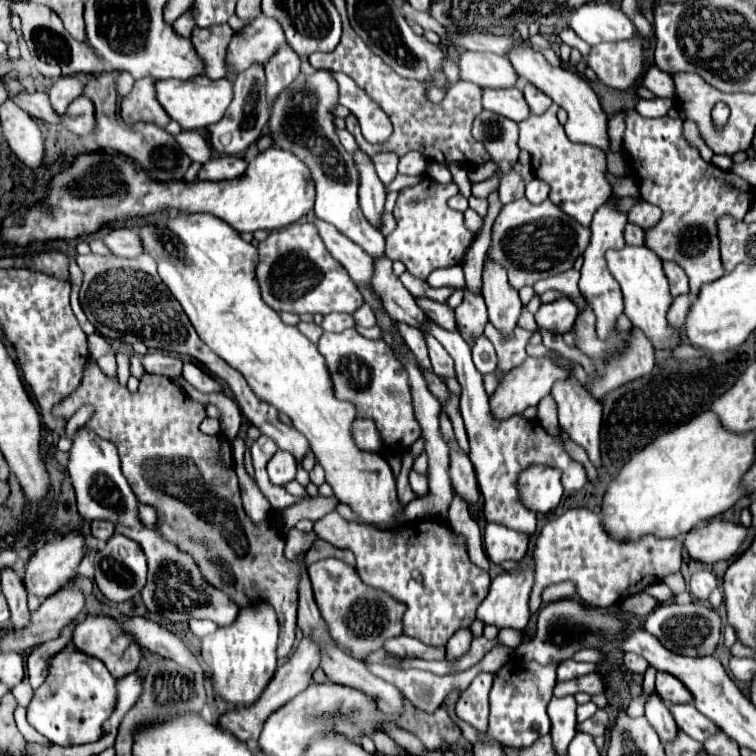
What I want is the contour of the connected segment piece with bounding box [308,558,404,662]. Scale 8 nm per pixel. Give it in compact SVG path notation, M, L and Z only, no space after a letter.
M324 558L308 566L308 578L318 610L328 624L330 636L336 640L336 644L350 650L356 660L364 662L364 658L370 652L380 650L388 638L402 634L404 604L394 600L388 592L364 584L356 568L344 564L338 558Z

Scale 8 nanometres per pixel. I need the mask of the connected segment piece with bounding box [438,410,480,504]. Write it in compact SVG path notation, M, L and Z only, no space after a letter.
M442 410L438 414L440 418L440 434L444 438L444 442L448 444L448 456L450 456L450 480L452 480L452 486L456 488L458 494L462 494L470 504L478 502L480 498L480 490L478 490L478 482L476 482L476 472L474 472L474 466L470 462L470 458L460 450L456 438L454 438L454 428L452 428L452 422L448 418L448 414Z

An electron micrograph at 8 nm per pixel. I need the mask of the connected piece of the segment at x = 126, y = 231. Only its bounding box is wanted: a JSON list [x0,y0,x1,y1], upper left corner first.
[104,228,144,258]

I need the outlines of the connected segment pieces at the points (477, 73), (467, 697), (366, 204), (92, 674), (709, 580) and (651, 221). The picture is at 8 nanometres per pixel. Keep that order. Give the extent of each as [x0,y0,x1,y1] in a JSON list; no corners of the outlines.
[[458,52,518,88],[456,674,492,734],[354,150,386,228],[28,644,116,746],[690,570,718,602],[628,202,662,230]]

